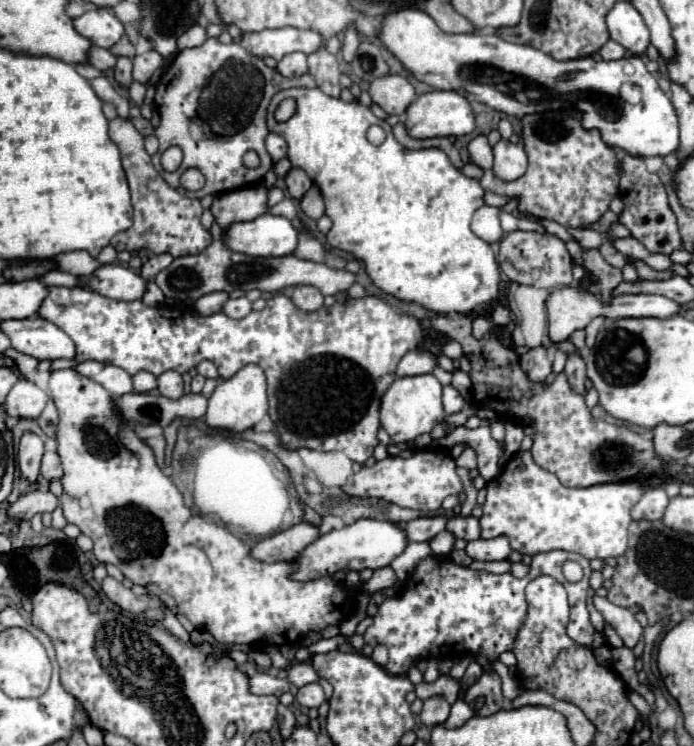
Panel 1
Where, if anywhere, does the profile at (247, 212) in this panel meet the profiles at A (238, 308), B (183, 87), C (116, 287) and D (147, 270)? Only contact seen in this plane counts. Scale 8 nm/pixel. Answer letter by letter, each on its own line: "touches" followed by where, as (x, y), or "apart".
A: apart
B: touches (235, 189)
C: apart
D: apart

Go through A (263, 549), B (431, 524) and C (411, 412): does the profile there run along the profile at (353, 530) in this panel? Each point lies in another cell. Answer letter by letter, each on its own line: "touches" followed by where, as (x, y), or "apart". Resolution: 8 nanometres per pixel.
A: touches (305, 548)
B: touches (405, 533)
C: apart

